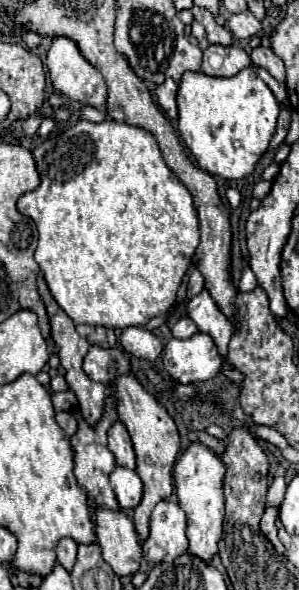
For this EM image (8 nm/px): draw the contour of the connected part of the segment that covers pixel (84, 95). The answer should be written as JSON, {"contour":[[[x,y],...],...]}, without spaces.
{"contour":[[[56,36],[50,50],[48,50],[48,70],[50,70],[50,80],[54,84],[56,90],[60,90],[66,98],[70,100],[78,100],[82,104],[100,108],[106,102],[106,82],[102,78],[102,74],[80,54],[80,48],[76,46],[76,42],[72,42],[72,38],[64,38],[64,36]]]}

